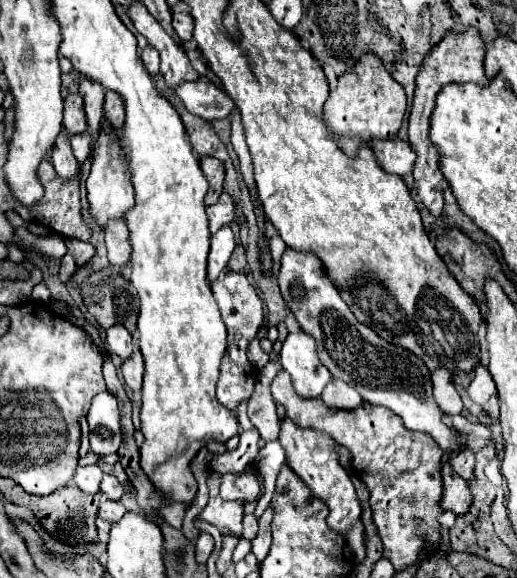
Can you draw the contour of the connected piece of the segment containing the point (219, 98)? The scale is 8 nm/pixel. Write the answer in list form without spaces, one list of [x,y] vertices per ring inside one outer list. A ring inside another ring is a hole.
[[[201,76],[195,82],[181,82],[175,88],[175,92],[191,114],[195,114],[207,122],[225,118],[233,110],[231,98],[205,76]]]

